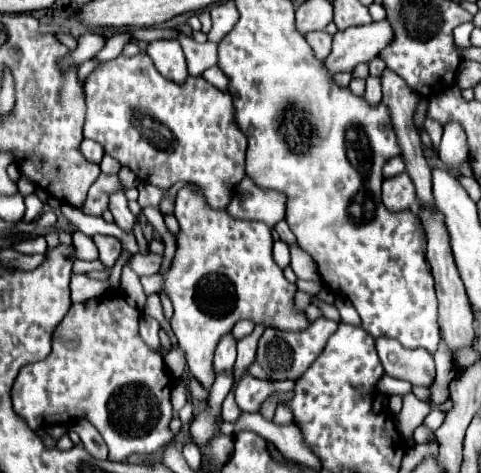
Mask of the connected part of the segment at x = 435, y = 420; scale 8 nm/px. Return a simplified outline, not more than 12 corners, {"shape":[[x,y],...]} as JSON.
{"shape":[[431,410],[423,424],[436,431],[445,419],[445,412]]}

